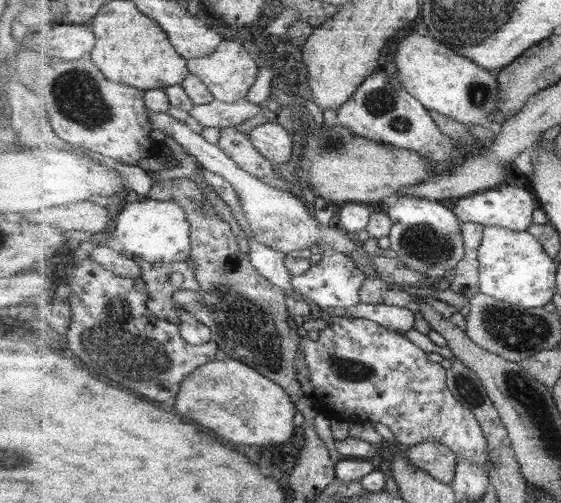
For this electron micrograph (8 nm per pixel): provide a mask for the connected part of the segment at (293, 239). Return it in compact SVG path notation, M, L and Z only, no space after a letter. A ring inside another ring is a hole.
M151 109L148 110L148 114L150 114L150 121L153 122L155 130L165 132L167 137L174 139L197 158L202 167L223 177L230 183L238 194L240 206L245 212L245 220L251 224L253 236L259 240L259 243L287 256L294 250L296 252L309 250L311 246L317 249L317 244L321 242L327 244L333 250L341 252L341 254L363 256L371 264L374 264L372 256L362 250L362 246L356 241L355 236L349 234L337 224L329 223L326 227L321 227L319 220L315 220L313 212L309 212L308 206L303 204L302 200L294 194L275 189L263 183L261 179L257 179L257 176L243 171L217 143L207 142L200 132L191 130L183 121L171 117L171 114L167 114L167 112L158 113Z

